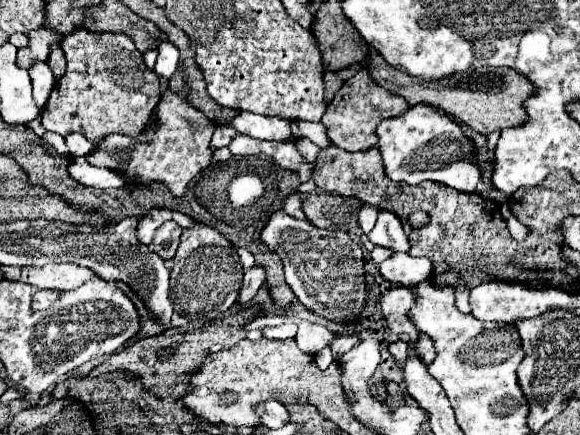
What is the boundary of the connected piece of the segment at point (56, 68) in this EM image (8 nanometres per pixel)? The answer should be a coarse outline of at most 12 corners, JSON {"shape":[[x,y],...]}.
{"shape":[[60,40],[50,44],[50,66],[54,80],[66,72],[66,58]]}

